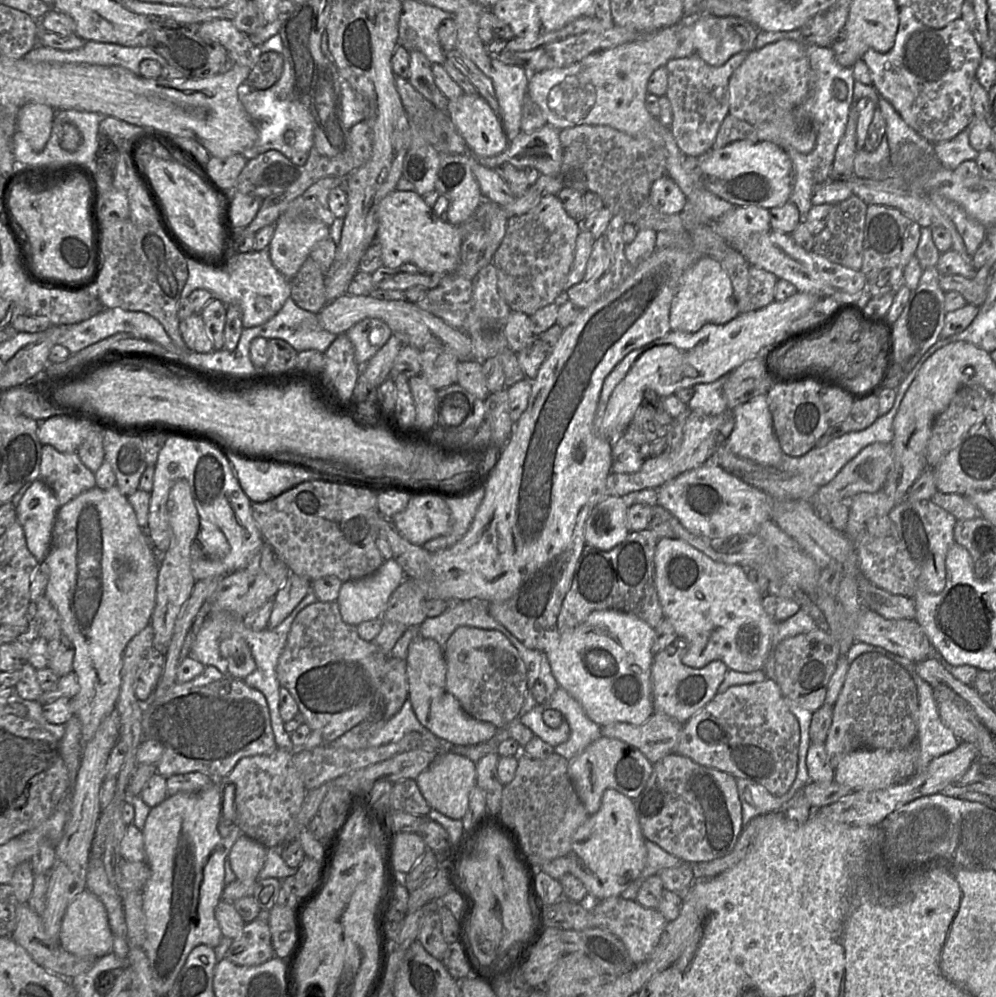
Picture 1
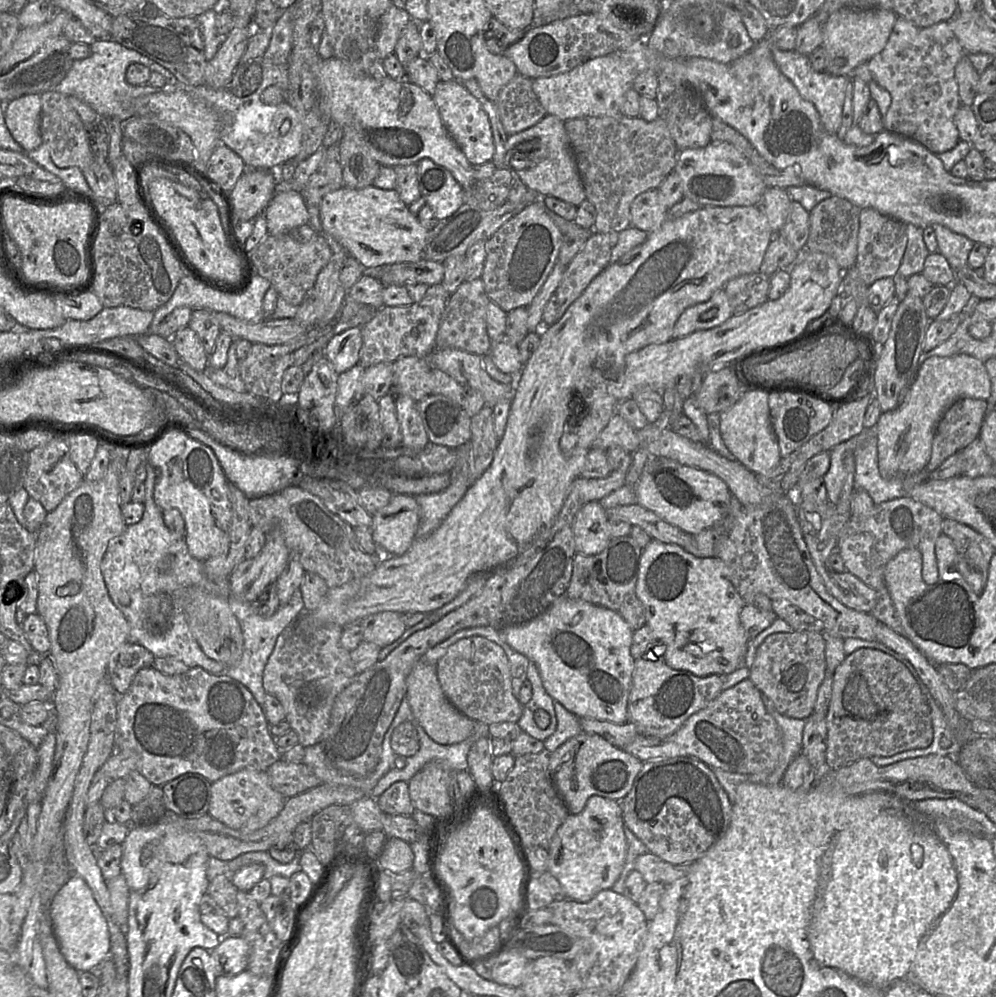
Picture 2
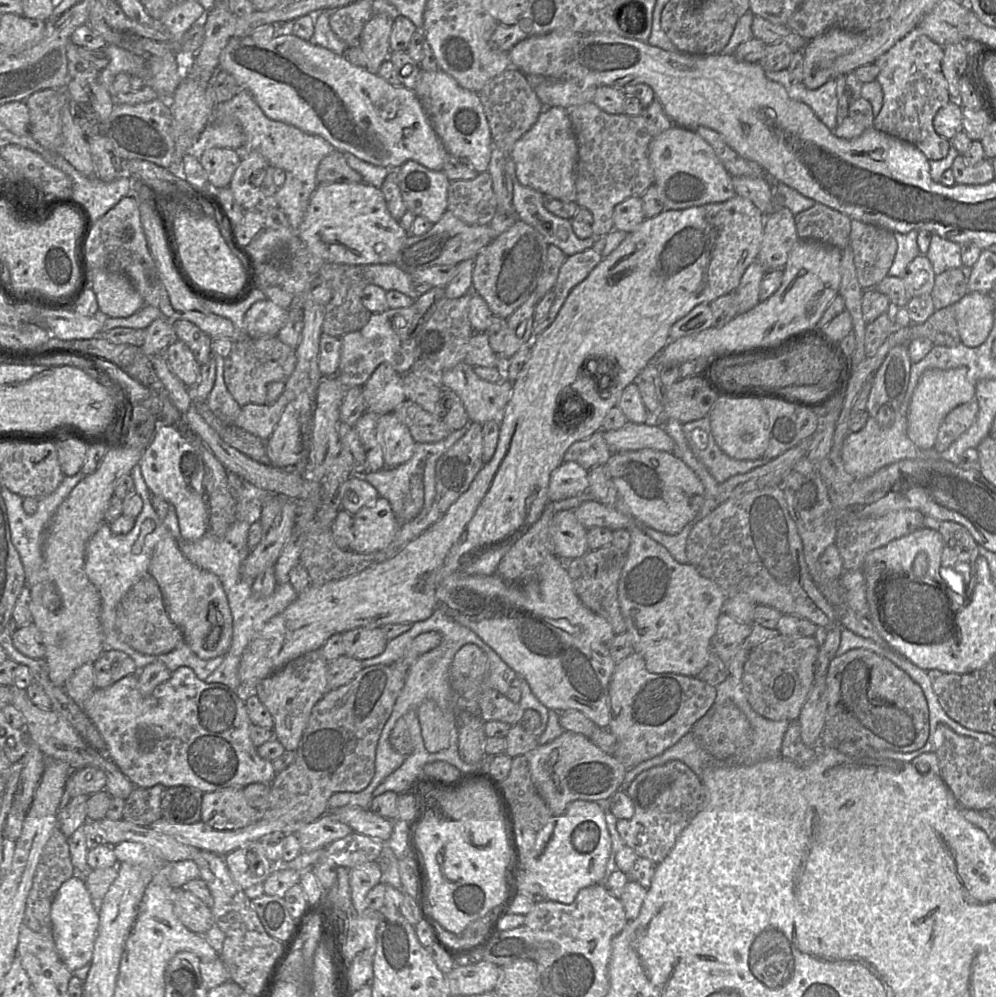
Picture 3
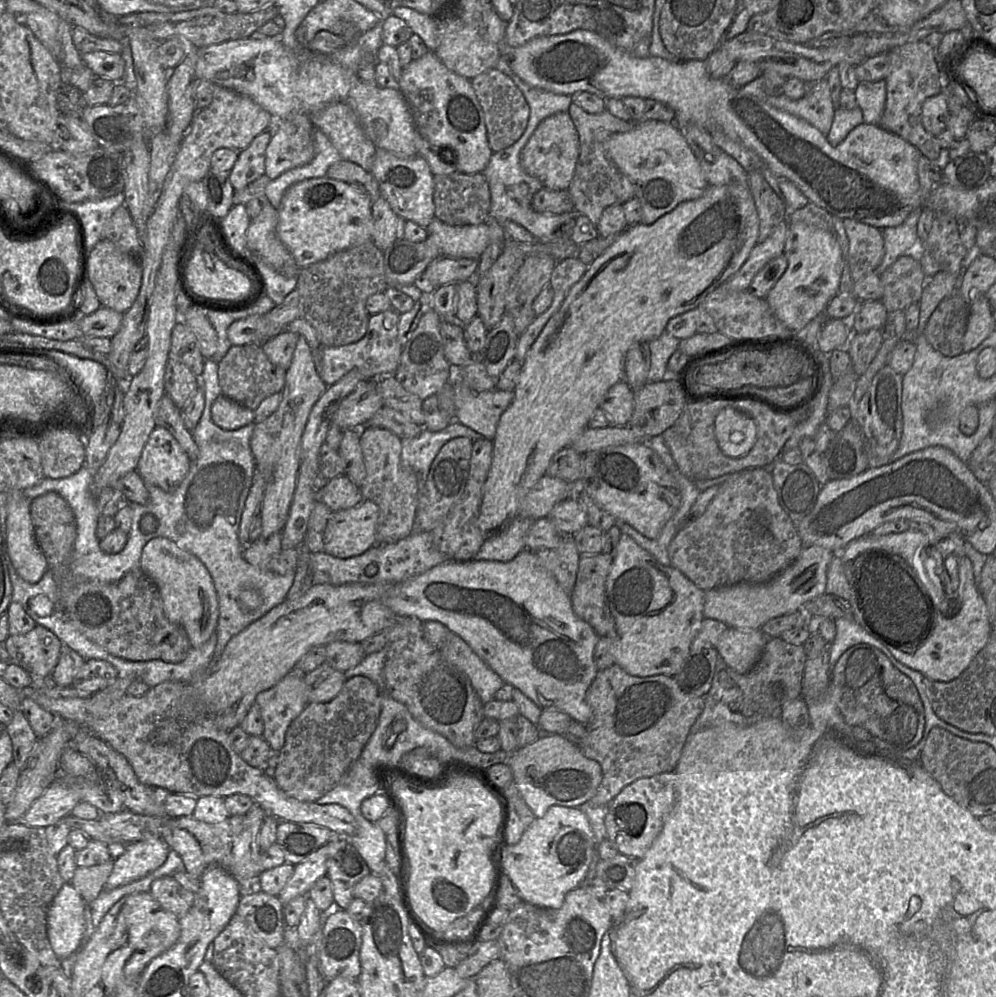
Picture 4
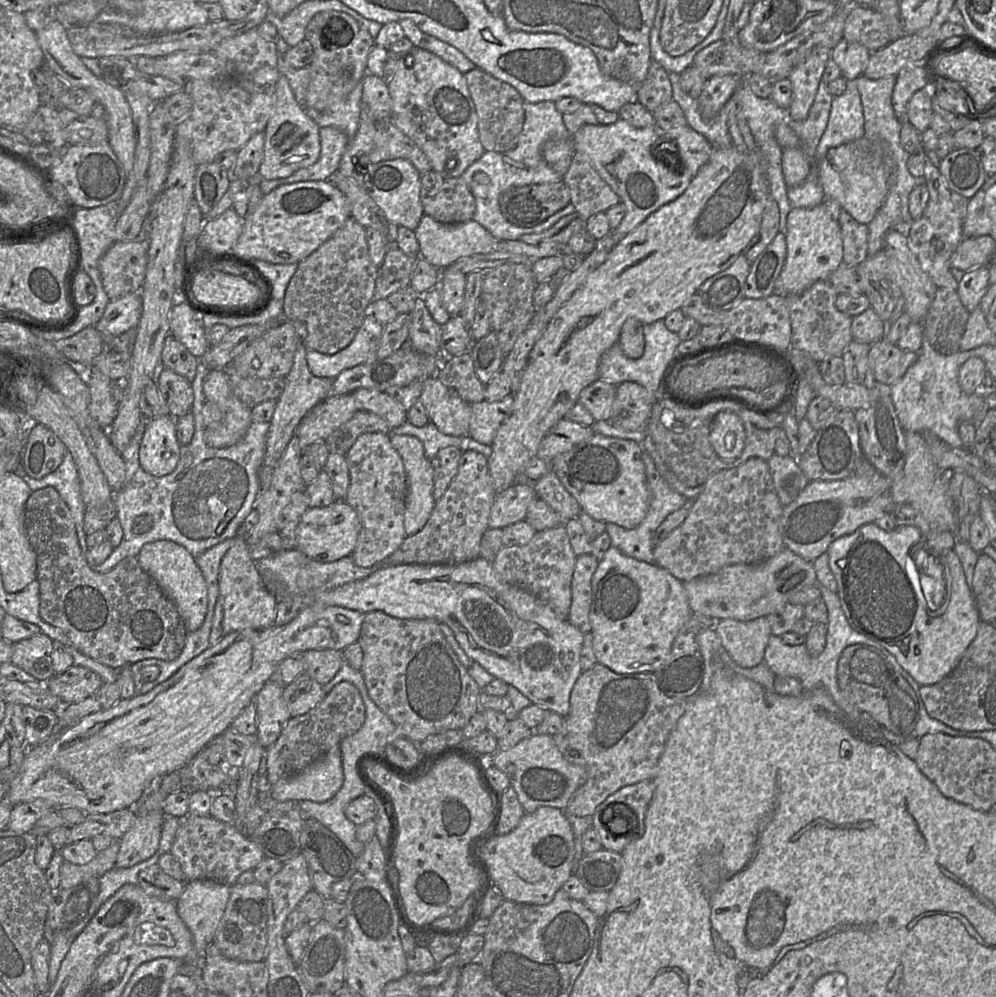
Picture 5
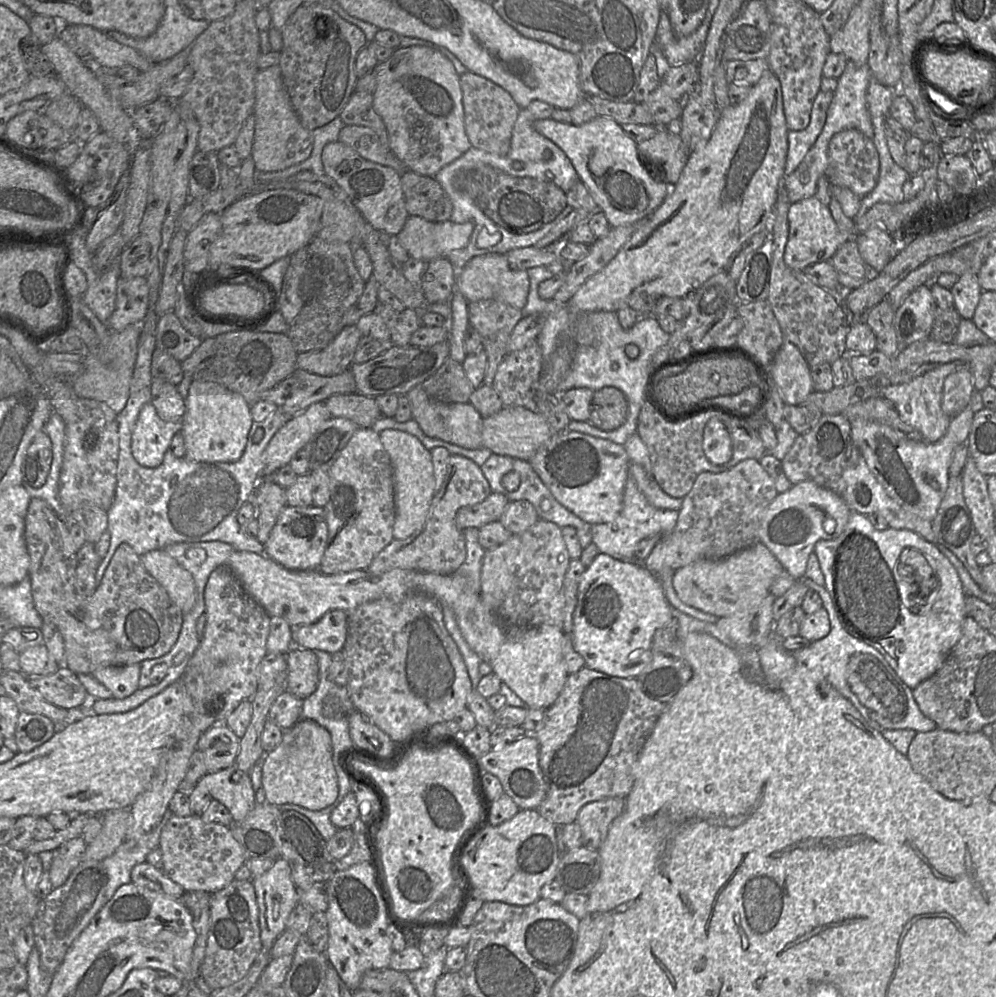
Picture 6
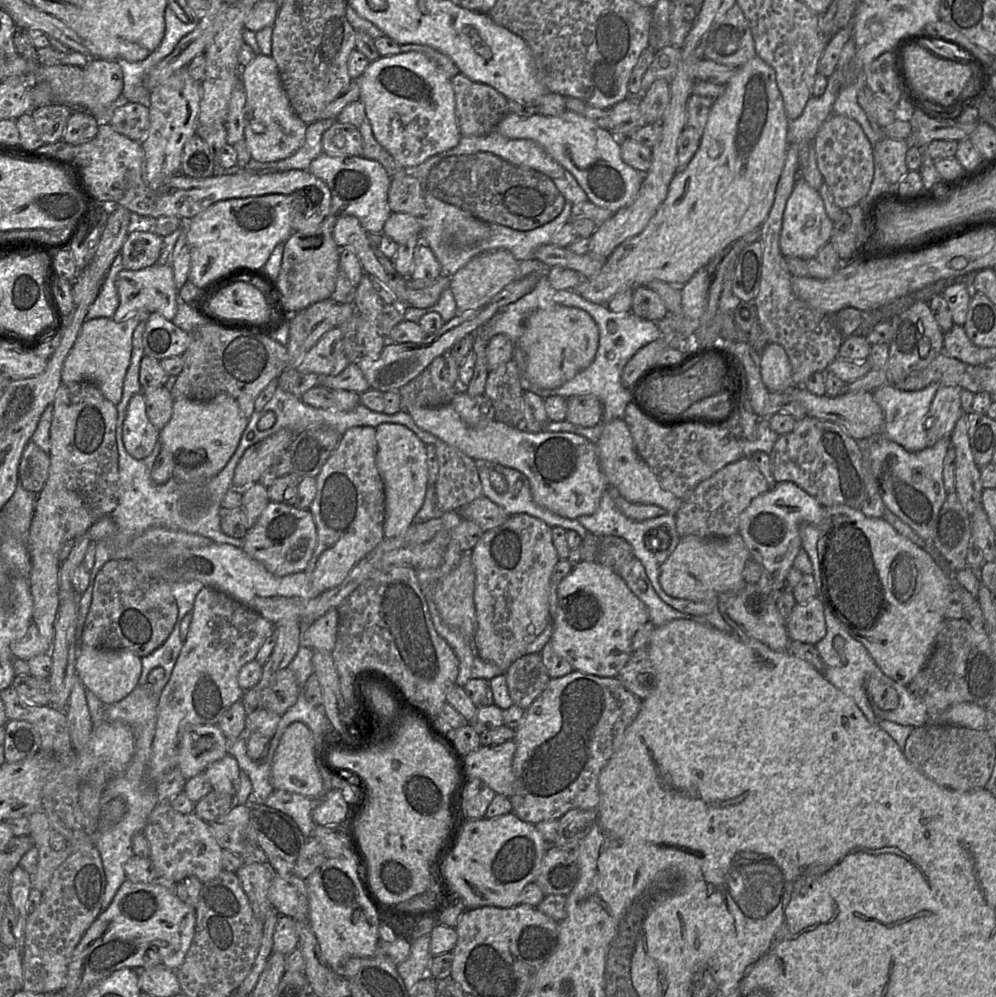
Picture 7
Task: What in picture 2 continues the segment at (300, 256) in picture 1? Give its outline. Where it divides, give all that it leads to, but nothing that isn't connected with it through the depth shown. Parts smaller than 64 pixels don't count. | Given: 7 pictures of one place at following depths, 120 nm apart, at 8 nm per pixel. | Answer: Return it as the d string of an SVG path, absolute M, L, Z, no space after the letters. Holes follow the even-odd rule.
M287 191L274 194L263 212L268 233L273 236L285 235L291 229L307 225L308 207L301 192Z

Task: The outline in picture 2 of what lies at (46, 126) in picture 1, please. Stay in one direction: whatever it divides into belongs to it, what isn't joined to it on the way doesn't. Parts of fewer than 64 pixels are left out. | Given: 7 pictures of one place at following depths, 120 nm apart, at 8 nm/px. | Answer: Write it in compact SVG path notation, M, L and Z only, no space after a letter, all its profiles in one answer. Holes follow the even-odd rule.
M25 95L4 104L4 119L14 140L32 151L42 144L40 95Z

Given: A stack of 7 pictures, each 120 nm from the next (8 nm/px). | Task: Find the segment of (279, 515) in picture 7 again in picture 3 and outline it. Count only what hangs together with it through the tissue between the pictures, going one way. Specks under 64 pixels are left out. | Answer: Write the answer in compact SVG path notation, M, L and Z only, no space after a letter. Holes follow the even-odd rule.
M379 497L353 515L353 541L347 549L356 553L385 549L400 527L388 500Z

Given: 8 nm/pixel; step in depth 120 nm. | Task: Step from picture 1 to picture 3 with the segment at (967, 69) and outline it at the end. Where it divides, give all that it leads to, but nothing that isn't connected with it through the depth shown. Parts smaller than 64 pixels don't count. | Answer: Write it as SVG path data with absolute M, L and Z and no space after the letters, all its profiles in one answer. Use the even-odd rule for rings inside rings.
M917 26L874 61L878 69L876 80L883 90L883 106L874 117L873 127L914 145L929 161L945 158L951 148L950 141L938 135L933 126L937 112L951 100L941 67L943 55L944 47Z

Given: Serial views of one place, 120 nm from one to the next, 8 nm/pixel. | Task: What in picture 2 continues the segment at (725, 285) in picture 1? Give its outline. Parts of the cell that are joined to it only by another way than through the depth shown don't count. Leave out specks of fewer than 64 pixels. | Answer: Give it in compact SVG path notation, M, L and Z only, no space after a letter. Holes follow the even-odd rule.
M724 288L706 301L686 308L674 325L672 339L721 325L734 315Z

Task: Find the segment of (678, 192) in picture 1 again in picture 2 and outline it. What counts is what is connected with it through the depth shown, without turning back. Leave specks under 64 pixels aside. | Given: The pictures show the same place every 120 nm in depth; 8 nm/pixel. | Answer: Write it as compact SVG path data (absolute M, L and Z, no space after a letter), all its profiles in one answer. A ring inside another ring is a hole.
M651 189L636 196L630 206L631 226L651 232L668 218L669 210L660 202L658 189Z

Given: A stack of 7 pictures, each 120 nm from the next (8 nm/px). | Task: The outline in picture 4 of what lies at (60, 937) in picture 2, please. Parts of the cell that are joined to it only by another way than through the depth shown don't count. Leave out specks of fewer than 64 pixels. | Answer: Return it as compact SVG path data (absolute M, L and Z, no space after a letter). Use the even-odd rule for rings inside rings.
M65 883L52 901L47 914L47 933L53 952L59 960L79 950L84 938L86 923L84 912L87 903L71 883Z

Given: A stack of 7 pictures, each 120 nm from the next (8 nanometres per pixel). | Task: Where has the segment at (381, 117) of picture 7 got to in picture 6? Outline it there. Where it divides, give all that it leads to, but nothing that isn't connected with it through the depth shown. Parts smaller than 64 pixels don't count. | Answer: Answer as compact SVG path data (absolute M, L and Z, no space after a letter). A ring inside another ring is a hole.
M426 46L398 48L386 61L379 62L373 71L376 76L373 109L384 122L390 150L408 171L434 177L472 147L464 127L461 75L441 52Z

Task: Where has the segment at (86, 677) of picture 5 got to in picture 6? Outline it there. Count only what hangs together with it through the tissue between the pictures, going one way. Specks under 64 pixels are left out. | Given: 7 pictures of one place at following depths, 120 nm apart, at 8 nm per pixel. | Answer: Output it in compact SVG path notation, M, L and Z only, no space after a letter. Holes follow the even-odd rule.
M58 667L57 671L50 675L27 679L45 701L58 708L79 708L90 701L90 696L77 674L66 667Z

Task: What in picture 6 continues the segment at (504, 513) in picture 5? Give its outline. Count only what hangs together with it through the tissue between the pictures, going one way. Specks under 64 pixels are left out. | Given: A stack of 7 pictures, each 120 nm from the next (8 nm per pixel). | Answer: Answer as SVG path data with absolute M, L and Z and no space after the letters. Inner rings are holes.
M491 493L484 501L458 510L455 518L459 529L482 526L499 521L510 501L502 493Z

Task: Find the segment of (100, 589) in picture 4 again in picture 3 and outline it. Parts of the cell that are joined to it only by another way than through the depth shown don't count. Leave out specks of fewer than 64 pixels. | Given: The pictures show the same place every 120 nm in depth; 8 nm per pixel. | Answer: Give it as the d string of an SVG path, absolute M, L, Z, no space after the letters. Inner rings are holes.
M151 576L139 580L122 598L117 607L116 626L122 641L145 655L164 655L185 642L181 629L169 618L160 587Z

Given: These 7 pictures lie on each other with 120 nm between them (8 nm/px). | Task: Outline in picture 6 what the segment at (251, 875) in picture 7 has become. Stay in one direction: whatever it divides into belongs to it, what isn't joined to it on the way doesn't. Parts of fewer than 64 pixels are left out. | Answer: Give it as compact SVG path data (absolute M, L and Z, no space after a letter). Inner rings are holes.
M277 859L272 868L252 877L263 948L271 950L279 935L286 929L291 911L299 903L299 889L291 878L291 868L284 859Z

